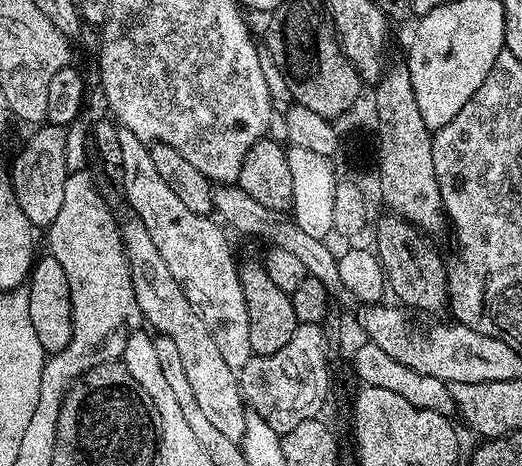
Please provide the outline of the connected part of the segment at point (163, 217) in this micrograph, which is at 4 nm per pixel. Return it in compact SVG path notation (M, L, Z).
M121 127L118 144L122 146L122 159L118 172L124 176L124 193L128 196L131 212L146 223L154 247L158 247L170 275L179 281L186 291L190 303L200 310L200 318L206 323L214 343L222 354L222 360L232 370L238 371L253 357L250 347L250 315L246 315L246 295L242 295L238 261L232 258L228 237L219 229L211 216L190 211L169 185L158 175L158 170L150 160L148 145L134 131Z

